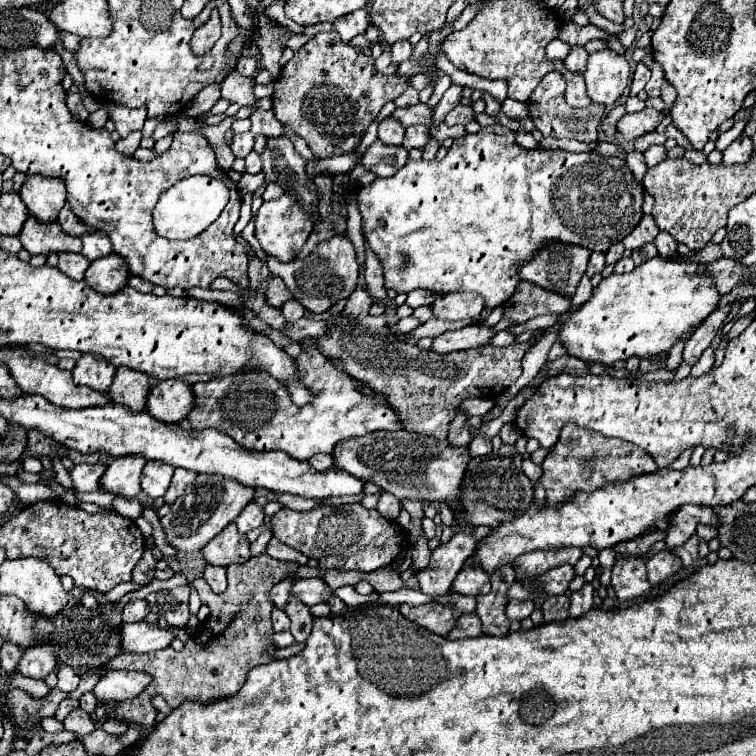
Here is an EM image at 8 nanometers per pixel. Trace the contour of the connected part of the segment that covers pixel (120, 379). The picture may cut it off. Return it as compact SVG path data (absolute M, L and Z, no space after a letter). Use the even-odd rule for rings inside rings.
M119 367L113 385L109 387L109 397L117 405L129 407L133 413L145 411L147 395L149 395L149 377L145 373Z

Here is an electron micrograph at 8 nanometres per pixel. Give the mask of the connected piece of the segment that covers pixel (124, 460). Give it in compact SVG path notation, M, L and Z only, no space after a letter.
M127 455L127 457L117 457L109 469L105 471L101 479L101 489L109 491L113 495L123 495L123 497L135 497L141 487L139 487L139 477L145 467L145 459L137 455Z

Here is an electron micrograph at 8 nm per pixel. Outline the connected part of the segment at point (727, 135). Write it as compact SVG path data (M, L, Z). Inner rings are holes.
M748 119L736 122L732 128L725 132L721 132L717 141L715 142L715 148L723 152L737 137L739 137L748 123Z

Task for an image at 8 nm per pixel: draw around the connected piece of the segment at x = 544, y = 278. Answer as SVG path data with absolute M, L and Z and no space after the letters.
M547 245L533 261L521 265L519 277L547 291L571 297L587 269L589 255L591 251L579 245Z

